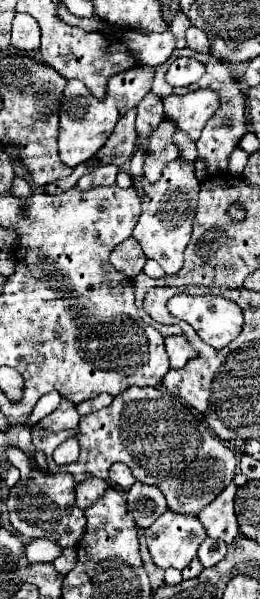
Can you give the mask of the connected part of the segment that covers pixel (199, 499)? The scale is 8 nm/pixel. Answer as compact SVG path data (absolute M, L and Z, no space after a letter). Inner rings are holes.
M129 387L121 391L109 407L83 415L77 431L69 429L51 433L41 429L39 423L31 425L29 431L35 451L43 451L47 455L51 473L69 471L75 477L75 483L81 483L91 475L107 479L109 467L115 461L121 461L129 465L137 481L157 485L163 491L169 509L177 513L197 515L203 505L211 503L211 499L215 499L215 495L233 481L237 467L231 447L217 439L213 431L175 395L161 393L155 387ZM73 435L77 435L81 445L79 459L61 467L53 461L53 451L59 443Z

